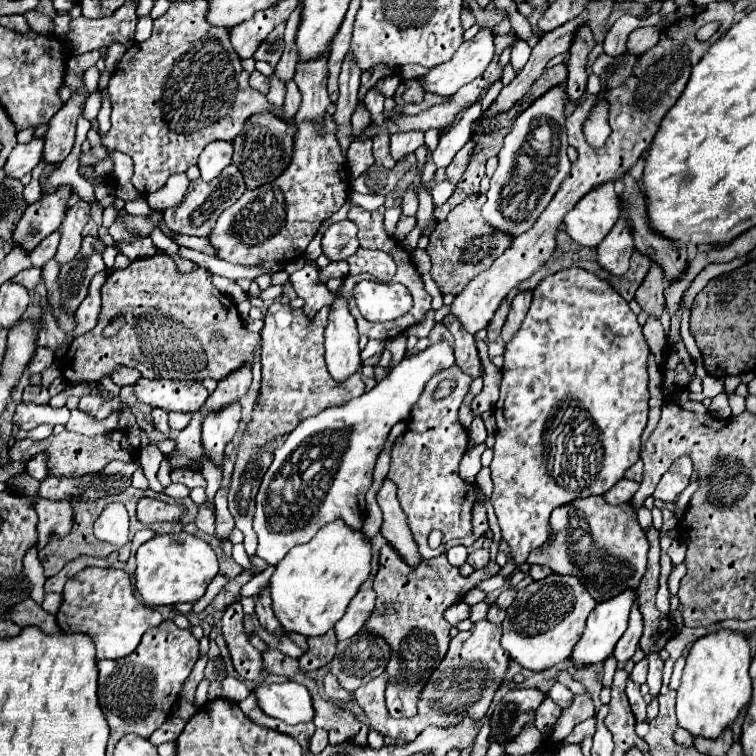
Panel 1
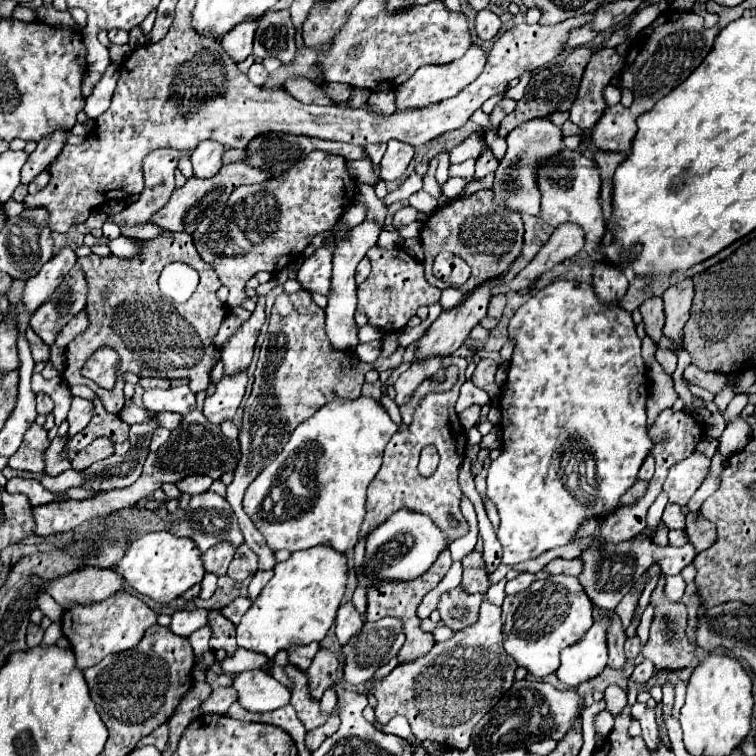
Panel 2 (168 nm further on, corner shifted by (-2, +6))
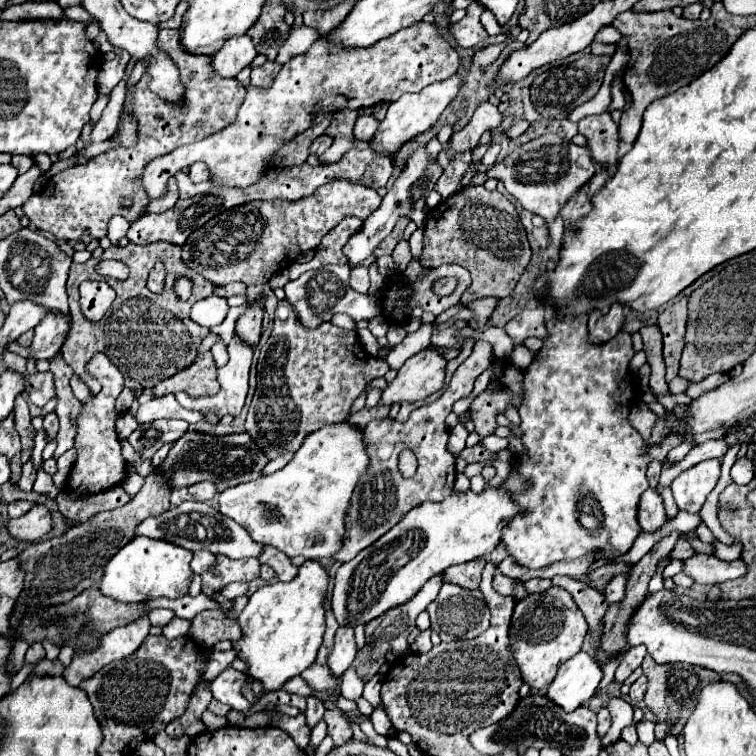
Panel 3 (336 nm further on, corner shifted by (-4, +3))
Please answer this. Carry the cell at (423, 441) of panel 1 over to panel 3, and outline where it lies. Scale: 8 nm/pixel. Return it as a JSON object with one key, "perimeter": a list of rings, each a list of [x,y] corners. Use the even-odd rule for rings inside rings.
{"perimeter":[[[476,344],[470,358],[466,358],[452,376],[448,390],[430,404],[416,408],[408,422],[400,424],[394,420],[374,420],[366,424],[364,440],[368,442],[368,454],[372,456],[372,464],[368,474],[356,486],[356,494],[352,496],[348,510],[348,542],[344,542],[344,550],[336,554],[338,562],[352,560],[358,552],[376,542],[384,532],[388,532],[402,516],[420,506],[422,502],[442,502],[452,496],[454,478],[456,478],[456,456],[448,450],[450,432],[444,424],[446,416],[452,412],[452,404],[464,396],[468,396],[474,388],[474,380],[486,370],[492,362],[492,350],[488,346]],[[402,450],[412,450],[418,458],[418,470],[412,478],[400,476],[398,470],[398,454]]]}

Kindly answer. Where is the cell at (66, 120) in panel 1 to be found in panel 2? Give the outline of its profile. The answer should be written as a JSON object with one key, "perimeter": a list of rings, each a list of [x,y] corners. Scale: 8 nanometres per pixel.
{"perimeter":[[[54,131],[52,135],[48,135],[46,139],[42,139],[36,147],[36,151],[28,157],[26,165],[22,167],[22,185],[28,185],[36,175],[40,175],[62,151],[64,143],[66,143],[68,133],[66,131]]]}

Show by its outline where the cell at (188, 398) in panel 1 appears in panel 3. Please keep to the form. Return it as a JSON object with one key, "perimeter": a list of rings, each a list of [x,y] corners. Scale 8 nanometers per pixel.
{"perimeter":[[[166,394],[160,398],[152,398],[150,402],[142,404],[136,412],[136,420],[140,424],[144,422],[152,422],[158,418],[180,418],[186,422],[198,422],[200,418],[204,418],[202,412],[194,412],[194,410],[186,410],[184,406],[178,404],[174,394]]]}

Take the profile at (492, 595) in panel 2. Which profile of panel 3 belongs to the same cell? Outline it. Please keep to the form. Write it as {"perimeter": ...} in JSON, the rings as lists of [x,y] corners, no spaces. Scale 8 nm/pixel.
{"perimeter":[[[496,574],[494,576],[494,590],[502,596],[508,596],[508,594],[514,594],[514,580],[506,578],[504,574]]]}

